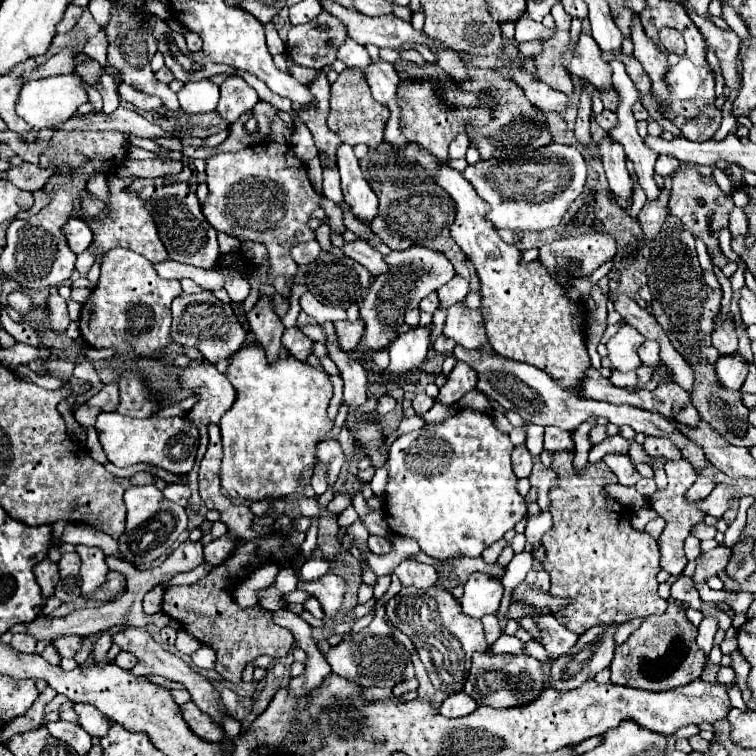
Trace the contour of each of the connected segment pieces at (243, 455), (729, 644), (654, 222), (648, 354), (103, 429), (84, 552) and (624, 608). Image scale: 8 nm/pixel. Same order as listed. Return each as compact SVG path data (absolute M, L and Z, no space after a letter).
M259 344L243 346L233 354L225 376L233 384L237 400L221 418L225 452L221 486L229 496L251 502L297 492L301 472L315 464L315 440L333 428L333 422L327 418L327 406L333 396L329 376L293 356L269 362Z
M731 626L731 628L727 630L725 640L721 642L721 652L723 652L723 654L731 654L733 650L737 650L737 630Z
M673 173L664 177L665 190L655 202L647 202L639 214L639 224L645 232L647 240L653 240L659 234L659 228L663 226L663 218L667 216L667 200L669 200L671 191L671 177Z
M645 340L639 348L639 358L645 366L657 366L659 364L659 342L657 340Z
M101 412L97 416L95 430L99 434L99 442L103 446L103 452L115 466L131 466L137 462L147 462L153 466L159 466L171 474L189 474L195 464L197 454L197 438L199 432L195 426L191 426L185 418L129 418L121 416L117 412Z
M83 544L75 546L75 552L81 556L81 580L83 580L83 598L87 598L87 594L95 592L95 588L99 588L109 572L107 564L105 564L105 554L101 548L89 548Z
M559 450L553 456L551 468L557 472L559 480L549 490L549 512L553 516L553 528L543 536L541 544L545 548L545 560L543 570L551 576L551 596L567 598L569 604L555 612L553 616L571 632L581 636L593 626L613 626L623 624L633 618L647 618L653 614L663 614L667 608L667 600L663 600L657 594L657 574L661 570L659 566L659 548L657 542L631 526L629 518L633 510L629 506L619 504L615 498L611 498L605 492L607 484L617 484L617 476L611 472L611 468L605 462L597 464L585 464L577 472L573 464L575 450Z

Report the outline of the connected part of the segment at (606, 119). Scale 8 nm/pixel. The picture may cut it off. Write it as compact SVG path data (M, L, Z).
M603 110L597 118L595 118L595 122L605 130L605 132L609 132L611 128L615 128L617 126L617 116L613 114L613 112L607 112L607 110Z

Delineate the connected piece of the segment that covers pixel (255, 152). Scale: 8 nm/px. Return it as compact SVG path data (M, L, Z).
M273 140L253 144L253 146L247 146L237 152L219 152L219 154L207 158L205 164L207 164L205 172L207 172L209 194L207 194L207 200L201 206L201 210L207 218L207 222L217 232L225 232L225 234L237 238L239 242L261 242L269 252L269 264L271 264L267 284L271 284L281 296L289 298L293 276L298 270L298 265L290 257L290 249L295 244L301 244L301 242L307 242L313 238L313 230L307 226L307 222L311 218L311 212L317 210L319 202L321 202L321 194L313 188L313 184L307 176L305 164L293 154L291 144L277 144Z

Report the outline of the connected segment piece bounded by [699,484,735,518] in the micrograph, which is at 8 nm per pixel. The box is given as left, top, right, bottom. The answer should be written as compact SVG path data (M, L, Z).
M717 484L715 490L713 490L713 492L699 504L699 508L701 508L703 512L707 512L709 516L717 516L717 518L721 518L723 512L727 510L727 502L729 502L729 498L733 496L733 492L735 492L735 488Z

